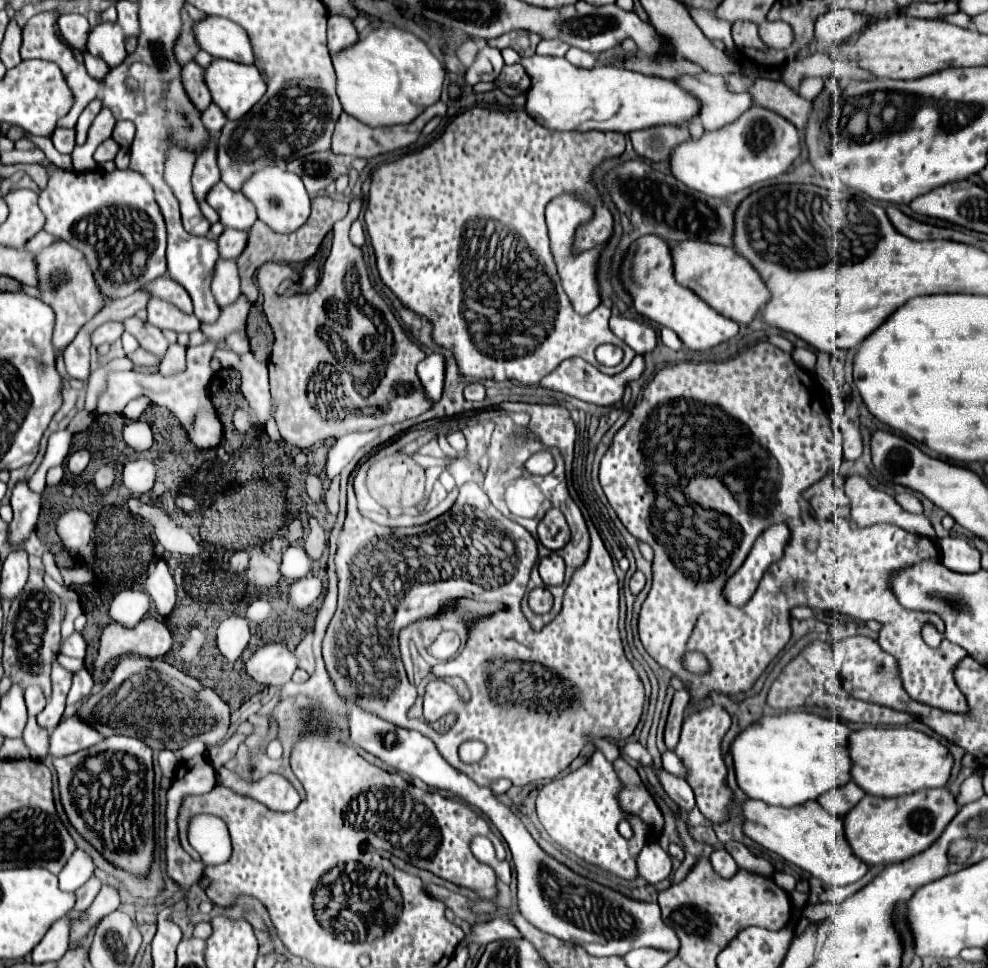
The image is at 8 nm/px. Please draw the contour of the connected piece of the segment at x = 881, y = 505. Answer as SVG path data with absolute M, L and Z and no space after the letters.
M849 476L845 482L845 494L851 500L851 518L859 526L873 526L873 524L895 524L911 534L927 536L935 540L935 530L929 520L919 514L905 512L893 496L875 490L863 476Z

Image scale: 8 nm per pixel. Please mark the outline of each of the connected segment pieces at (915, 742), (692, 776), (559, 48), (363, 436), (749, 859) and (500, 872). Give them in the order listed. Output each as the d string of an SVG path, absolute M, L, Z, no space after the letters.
M861 728L849 738L849 754L853 758L851 776L855 784L859 784L867 794L875 796L903 796L927 788L943 788L953 770L953 754L935 738L911 728Z
M711 704L711 708L695 710L687 716L681 732L681 740L677 744L675 754L683 760L683 764L689 768L687 782L691 784L693 792L697 794L697 806L703 812L703 816L715 824L727 822L731 818L731 802L735 802L735 794L731 792L727 784L727 766L723 760L721 742L731 726L731 716L723 706Z
M541 40L539 46L537 46L537 54L541 54L541 56L549 54L549 56L559 56L559 58L563 58L569 48L571 48L571 46L563 44L561 40Z
M371 430L371 432L353 432L339 438L327 456L327 468L325 468L327 476L333 478L341 474L343 468L351 464L355 458L361 460L369 452L373 442L379 438L379 434L381 430Z
M728 842L724 844L724 848L739 862L741 868L755 874L763 874L763 876L771 876L774 873L775 869L770 862L752 854L742 843Z
M497 858L491 862L491 866L495 868L495 874L497 874L497 878L501 878L503 882L511 882L511 866L509 866L509 862L507 860L503 860L503 862L499 862Z

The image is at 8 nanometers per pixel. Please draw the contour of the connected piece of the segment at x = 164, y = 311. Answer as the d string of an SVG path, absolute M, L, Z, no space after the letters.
M149 300L147 322L157 326L159 330L175 330L175 332L195 332L201 326L195 316L187 316L163 300Z

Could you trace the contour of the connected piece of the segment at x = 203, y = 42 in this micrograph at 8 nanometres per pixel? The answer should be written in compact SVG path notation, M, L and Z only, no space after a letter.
M209 16L203 22L195 24L197 44L215 58L227 58L241 64L253 64L255 54L251 40L243 28L233 24L227 18Z

